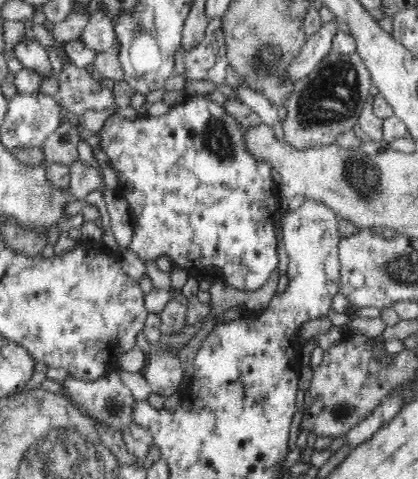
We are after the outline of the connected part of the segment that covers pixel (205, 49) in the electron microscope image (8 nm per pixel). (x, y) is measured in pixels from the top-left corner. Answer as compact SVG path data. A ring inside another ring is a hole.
M222 17L207 23L204 38L195 47L184 50L181 44L177 48L174 69L190 80L211 80L216 85L232 87L246 85L246 81L232 69L226 56Z

